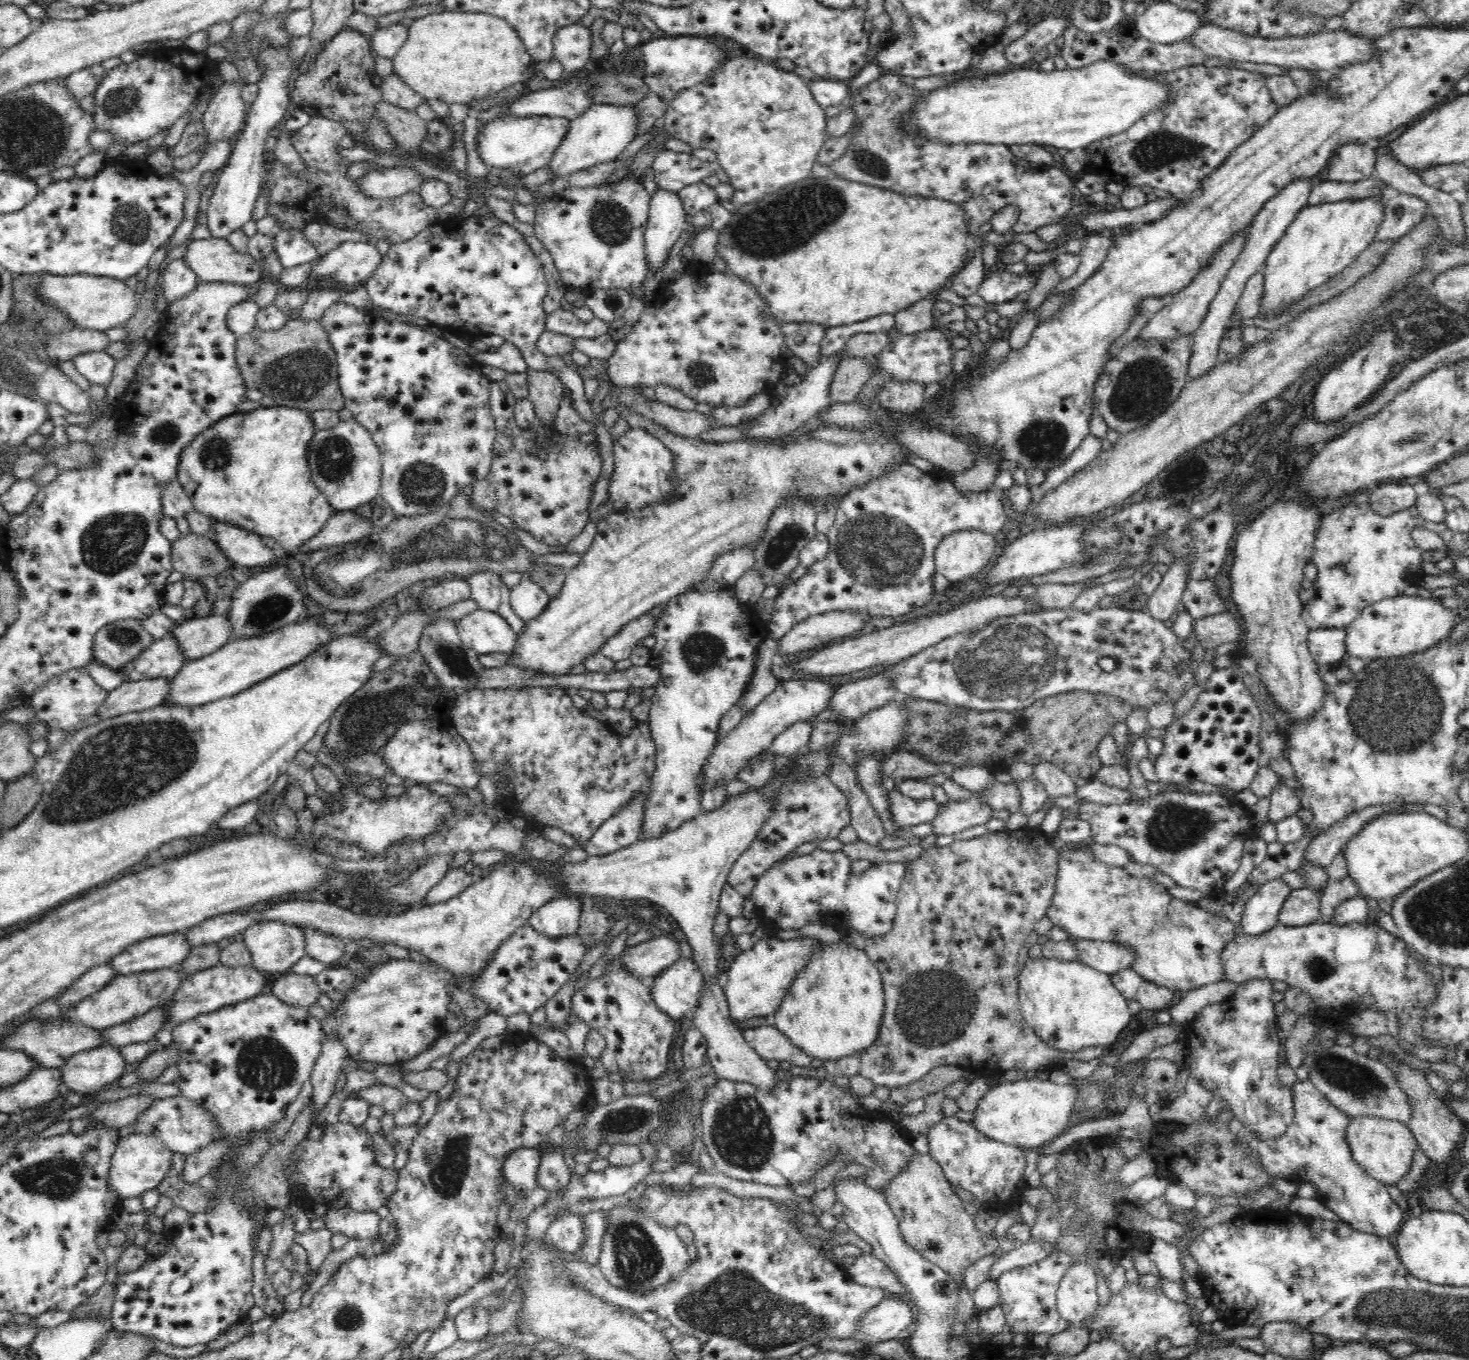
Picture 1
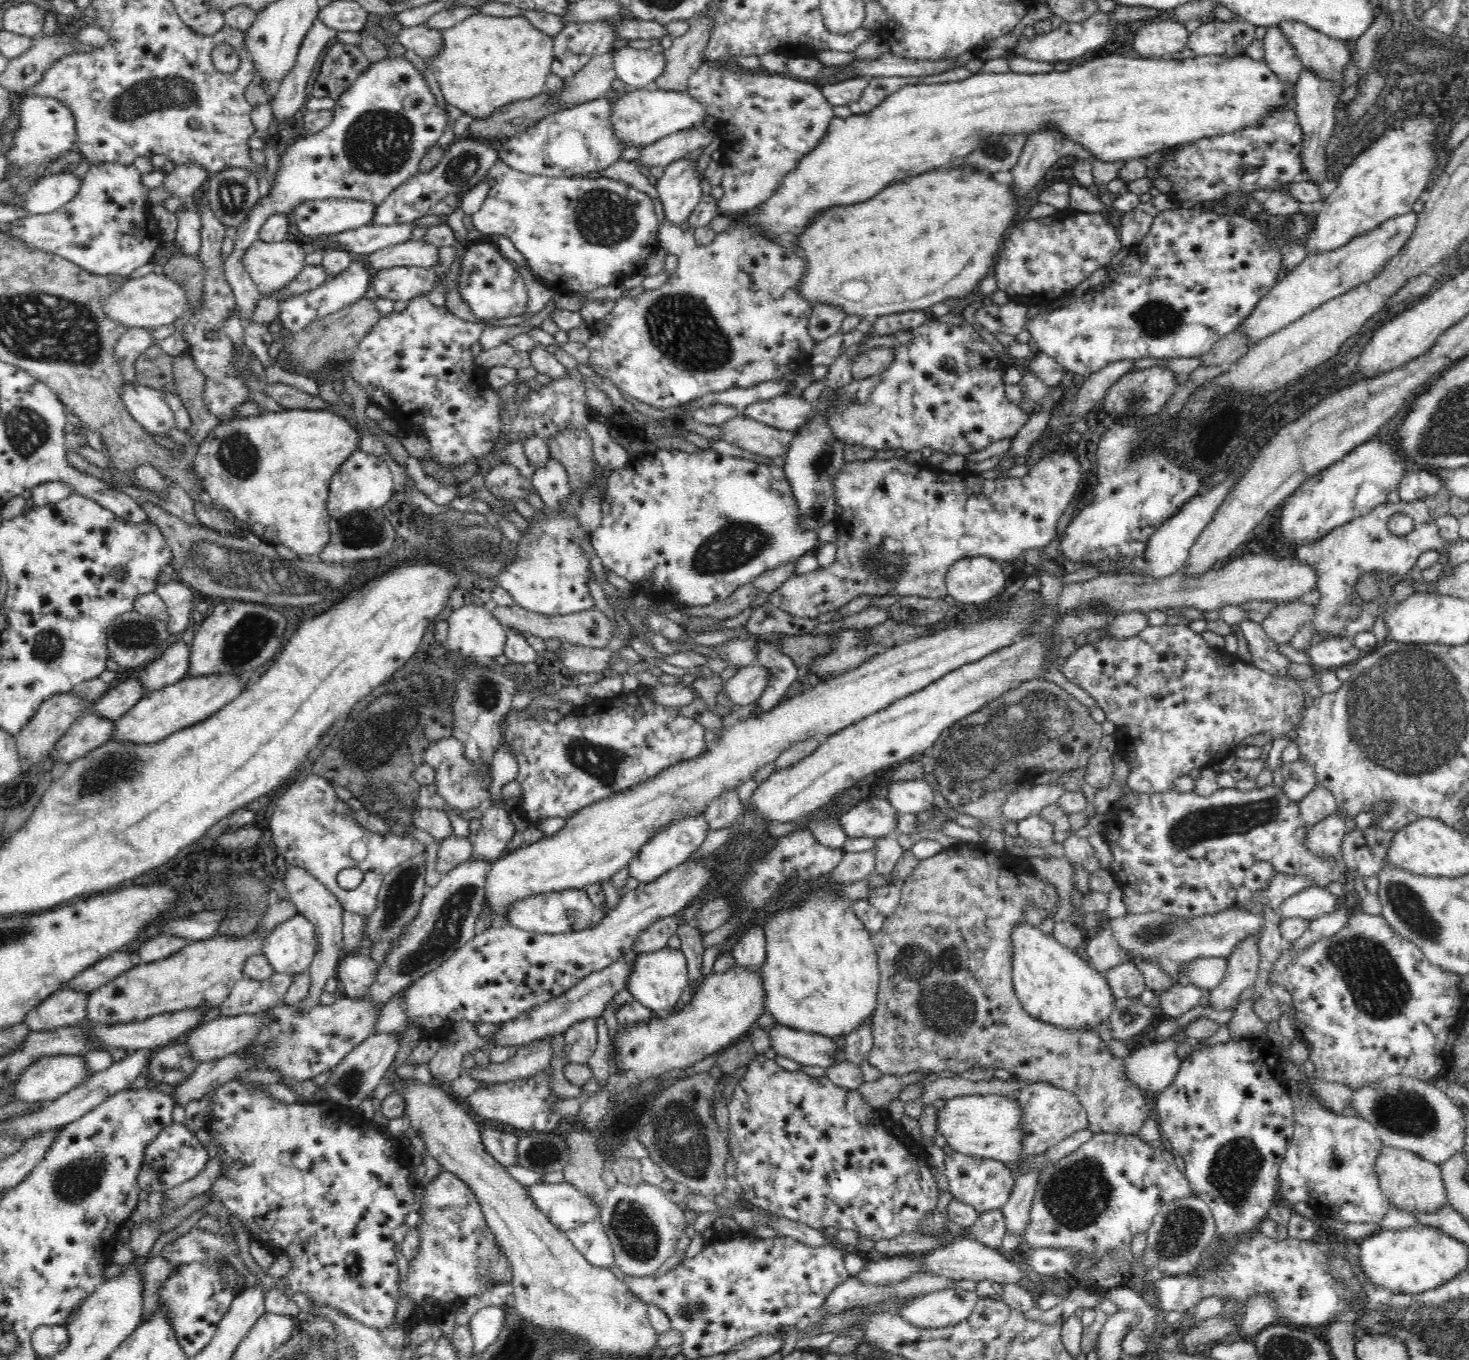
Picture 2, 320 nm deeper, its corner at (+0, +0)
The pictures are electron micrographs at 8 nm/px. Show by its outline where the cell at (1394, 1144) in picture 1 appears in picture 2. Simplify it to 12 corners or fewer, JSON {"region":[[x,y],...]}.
{"region":[[1383,1144],[1374,1167],[1394,1208],[1449,1204],[1437,1164]]}

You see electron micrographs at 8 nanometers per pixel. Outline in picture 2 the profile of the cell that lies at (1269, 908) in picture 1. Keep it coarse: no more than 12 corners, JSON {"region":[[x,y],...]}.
{"region":[[1310,886],[1278,908],[1282,918],[1314,920],[1338,910],[1338,897]]}

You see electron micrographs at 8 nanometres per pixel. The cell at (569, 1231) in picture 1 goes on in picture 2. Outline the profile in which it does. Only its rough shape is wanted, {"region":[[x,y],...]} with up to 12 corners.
{"region":[[599,1218],[565,1234],[590,1264],[614,1266]]}

